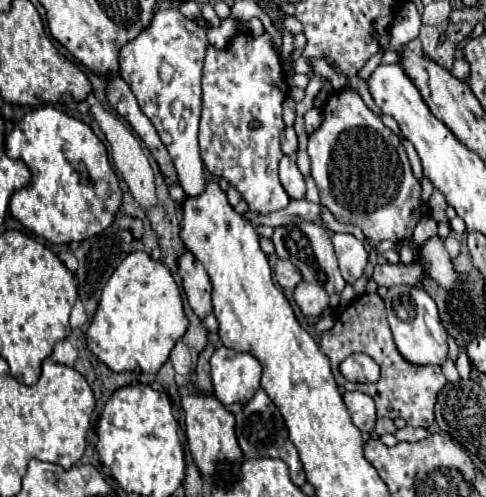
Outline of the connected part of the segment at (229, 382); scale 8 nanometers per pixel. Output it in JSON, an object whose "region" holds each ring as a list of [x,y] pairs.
{"region":[[[225,346],[215,348],[211,356],[211,380],[213,380],[213,394],[227,406],[233,402],[247,404],[251,396],[259,390],[261,380],[261,364],[247,352],[235,352]]]}

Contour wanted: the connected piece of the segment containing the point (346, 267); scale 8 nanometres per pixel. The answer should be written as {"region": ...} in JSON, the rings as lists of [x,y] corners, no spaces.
{"region":[[[333,234],[333,246],[339,260],[341,276],[347,284],[355,284],[363,276],[363,268],[367,266],[367,252],[363,242],[351,234]]]}

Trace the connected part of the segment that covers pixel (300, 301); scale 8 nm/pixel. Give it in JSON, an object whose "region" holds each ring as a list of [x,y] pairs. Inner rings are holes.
{"region":[[[301,280],[293,292],[293,298],[297,302],[297,306],[301,308],[301,312],[305,316],[321,316],[325,312],[325,308],[329,306],[329,294],[325,292],[325,288],[319,288],[319,284],[311,284],[307,280]]]}

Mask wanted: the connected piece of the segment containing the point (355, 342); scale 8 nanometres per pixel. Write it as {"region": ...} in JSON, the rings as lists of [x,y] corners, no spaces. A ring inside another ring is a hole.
{"region":[[[377,292],[357,296],[349,304],[349,308],[337,318],[335,326],[321,334],[319,348],[331,360],[331,372],[337,384],[341,388],[347,388],[347,392],[359,390],[363,394],[369,394],[377,404],[377,416],[393,418],[393,420],[403,418],[409,426],[415,426],[415,428],[429,428],[433,424],[433,406],[435,406],[437,394],[441,392],[447,380],[441,374],[439,366],[417,366],[407,362],[399,354],[393,342],[387,318],[385,318],[385,304]],[[355,352],[369,354],[381,366],[381,378],[375,384],[351,384],[341,376],[339,364]]]}

